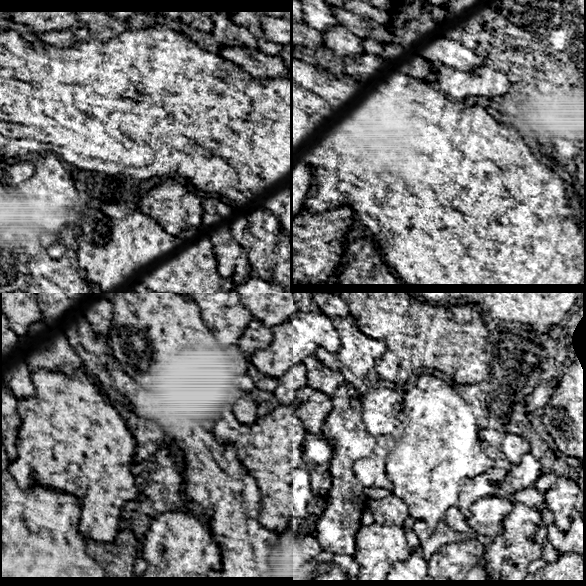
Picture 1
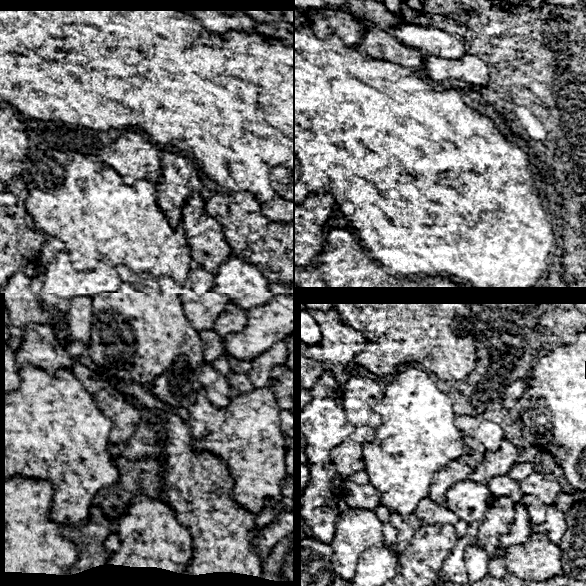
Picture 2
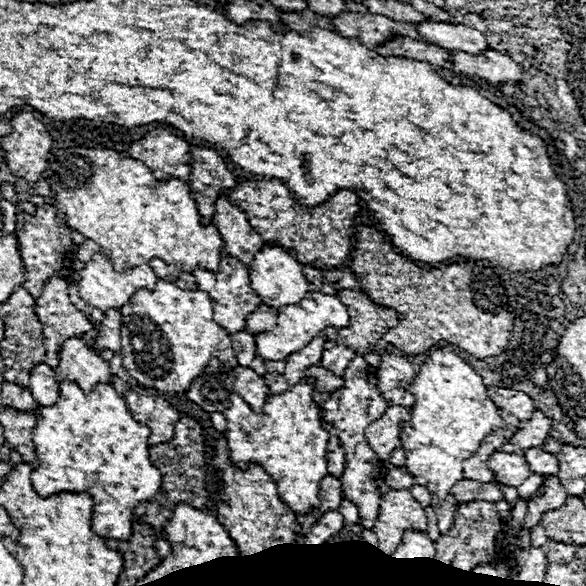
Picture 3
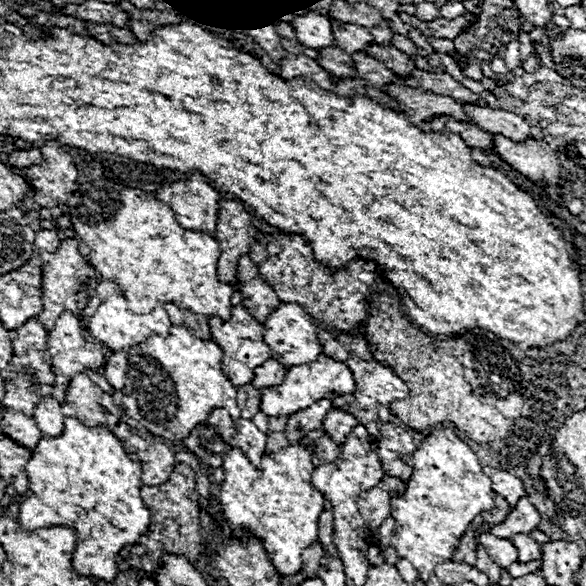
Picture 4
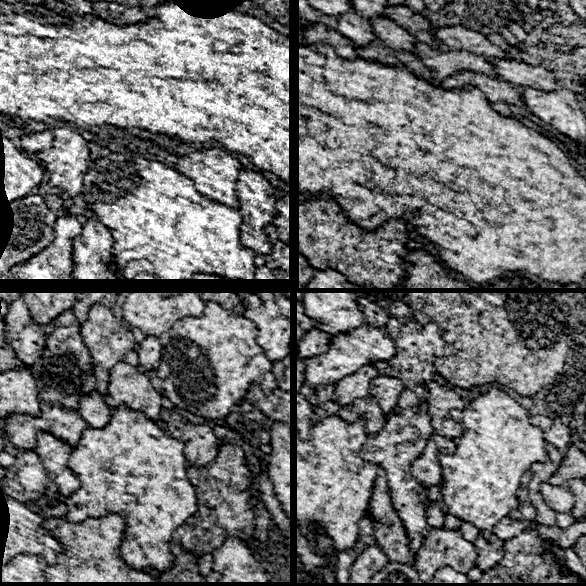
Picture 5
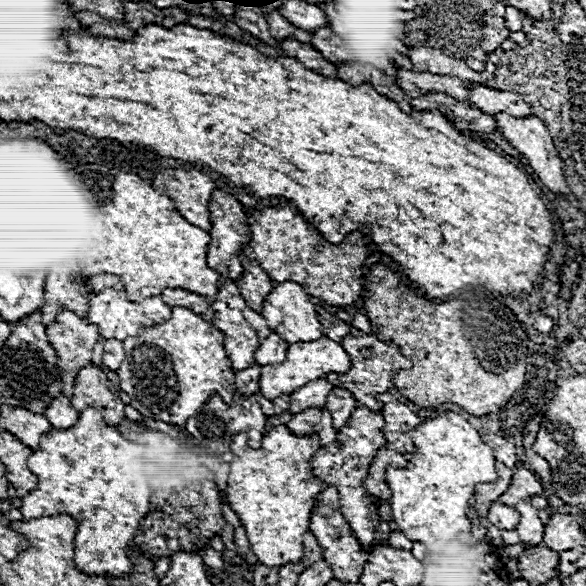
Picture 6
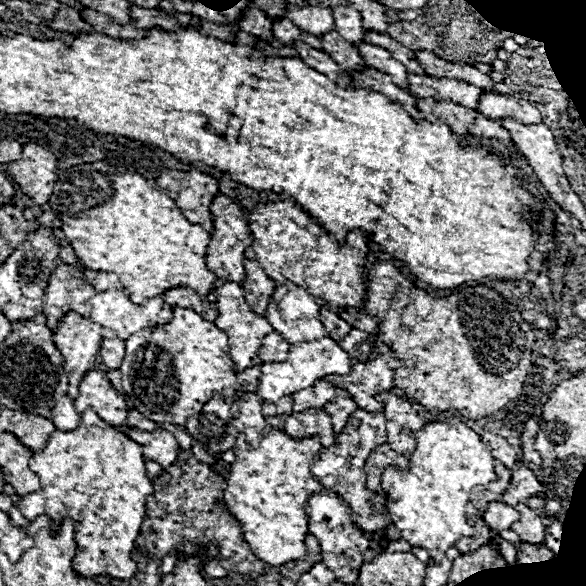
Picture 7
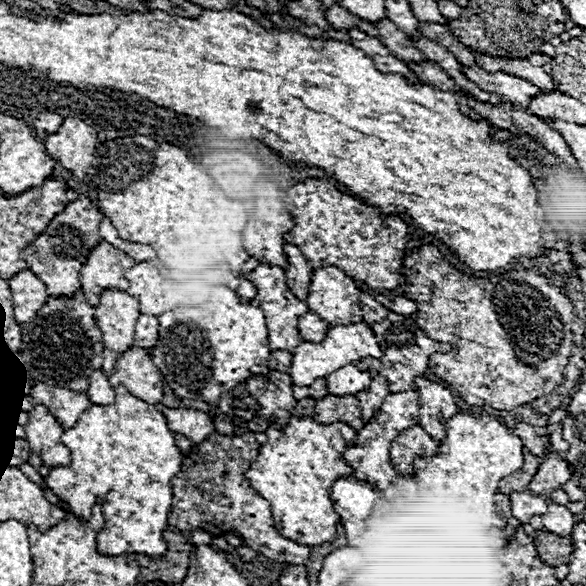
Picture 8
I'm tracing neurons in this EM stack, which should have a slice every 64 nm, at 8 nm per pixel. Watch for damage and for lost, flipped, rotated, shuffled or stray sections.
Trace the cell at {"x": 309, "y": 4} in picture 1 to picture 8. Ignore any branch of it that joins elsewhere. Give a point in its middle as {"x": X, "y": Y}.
{"x": 399, "y": 9}

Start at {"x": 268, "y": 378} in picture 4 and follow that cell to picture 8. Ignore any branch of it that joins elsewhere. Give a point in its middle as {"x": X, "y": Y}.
{"x": 312, "y": 329}

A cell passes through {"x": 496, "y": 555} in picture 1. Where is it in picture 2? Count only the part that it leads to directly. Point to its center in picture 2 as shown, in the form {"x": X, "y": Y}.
{"x": 497, "y": 522}

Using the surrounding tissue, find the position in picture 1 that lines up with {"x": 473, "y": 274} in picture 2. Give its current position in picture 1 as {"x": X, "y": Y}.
{"x": 498, "y": 298}

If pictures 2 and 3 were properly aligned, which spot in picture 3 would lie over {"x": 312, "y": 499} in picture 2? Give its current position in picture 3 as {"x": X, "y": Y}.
{"x": 350, "y": 482}

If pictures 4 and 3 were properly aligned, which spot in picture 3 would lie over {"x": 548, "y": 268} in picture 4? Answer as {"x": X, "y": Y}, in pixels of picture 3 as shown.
{"x": 527, "y": 181}

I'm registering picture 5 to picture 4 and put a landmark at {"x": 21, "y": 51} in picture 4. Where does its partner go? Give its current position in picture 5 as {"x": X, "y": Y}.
{"x": 24, "y": 36}

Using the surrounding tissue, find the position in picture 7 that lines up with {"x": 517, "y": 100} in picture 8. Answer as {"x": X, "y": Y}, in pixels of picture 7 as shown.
{"x": 474, "y": 111}

